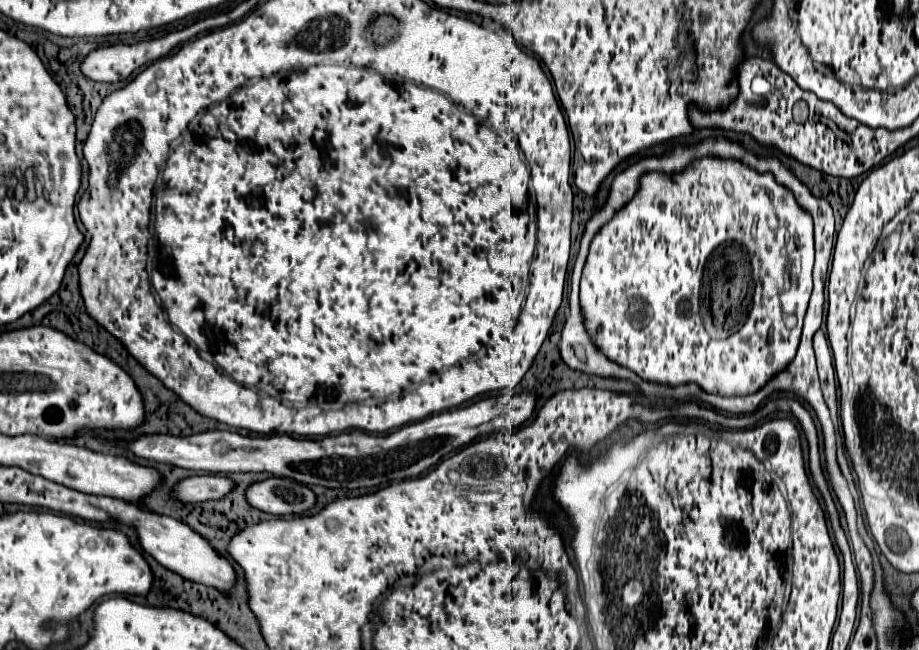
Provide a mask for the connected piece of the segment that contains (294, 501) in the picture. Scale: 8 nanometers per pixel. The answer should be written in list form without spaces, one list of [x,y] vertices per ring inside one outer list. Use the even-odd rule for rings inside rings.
[[[266,478],[254,482],[244,492],[246,502],[262,512],[288,516],[302,514],[314,506],[314,492],[290,478]]]

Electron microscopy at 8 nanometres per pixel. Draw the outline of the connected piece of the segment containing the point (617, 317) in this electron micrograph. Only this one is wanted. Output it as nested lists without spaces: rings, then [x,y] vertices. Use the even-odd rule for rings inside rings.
[[[704,156],[702,160],[692,160],[692,164],[676,174],[642,174],[634,198],[594,236],[580,280],[584,328],[594,346],[598,346],[608,360],[620,364],[624,360],[622,366],[630,368],[644,380],[670,386],[694,382],[702,390],[718,392],[720,396],[746,396],[758,392],[766,380],[772,380],[786,368],[786,364],[790,364],[790,360],[794,360],[794,352],[800,344],[802,320],[812,294],[812,266],[812,216],[798,206],[794,194],[778,184],[772,172],[756,172],[738,160]],[[706,286],[730,286],[728,302],[748,302],[748,310],[750,296],[753,296],[746,324],[723,340],[723,344],[714,342],[716,338],[710,340],[702,328],[698,312],[704,294],[708,294]],[[788,318],[796,320],[794,326],[786,324]]]

